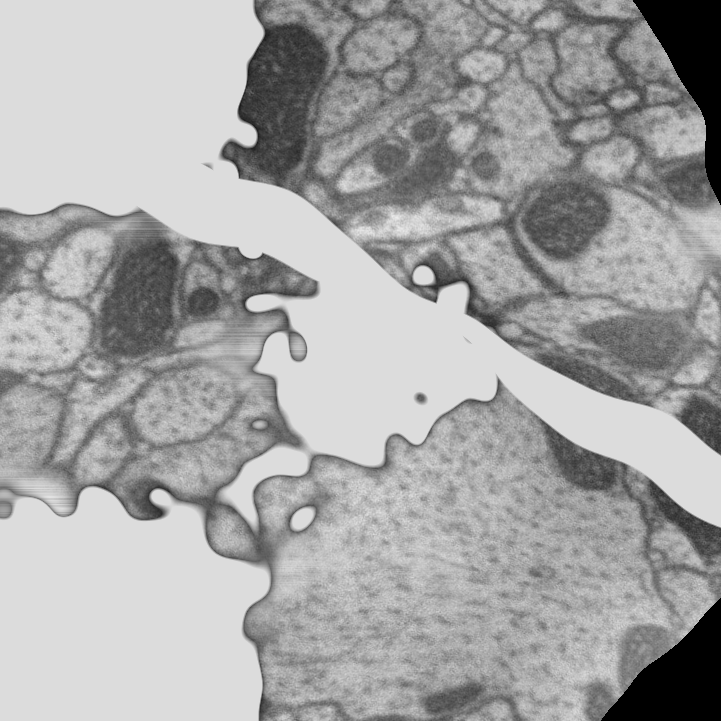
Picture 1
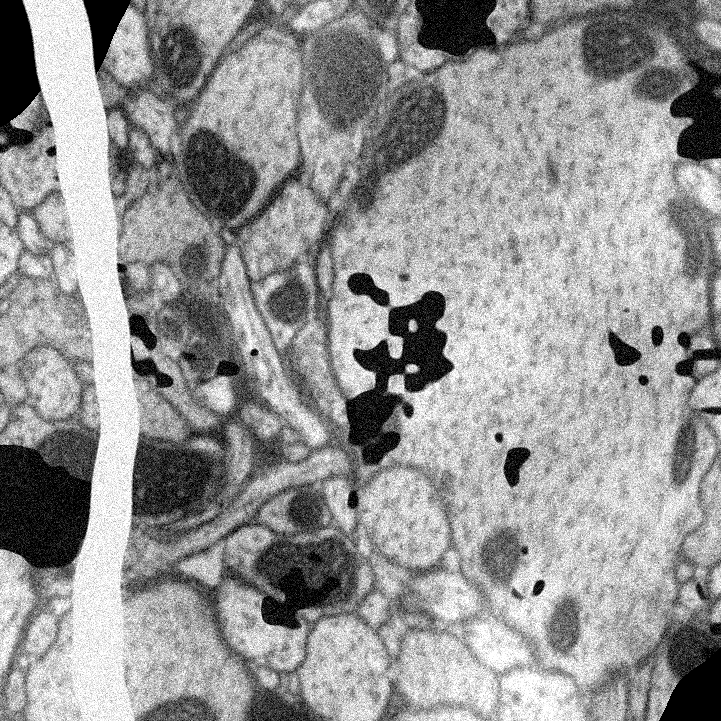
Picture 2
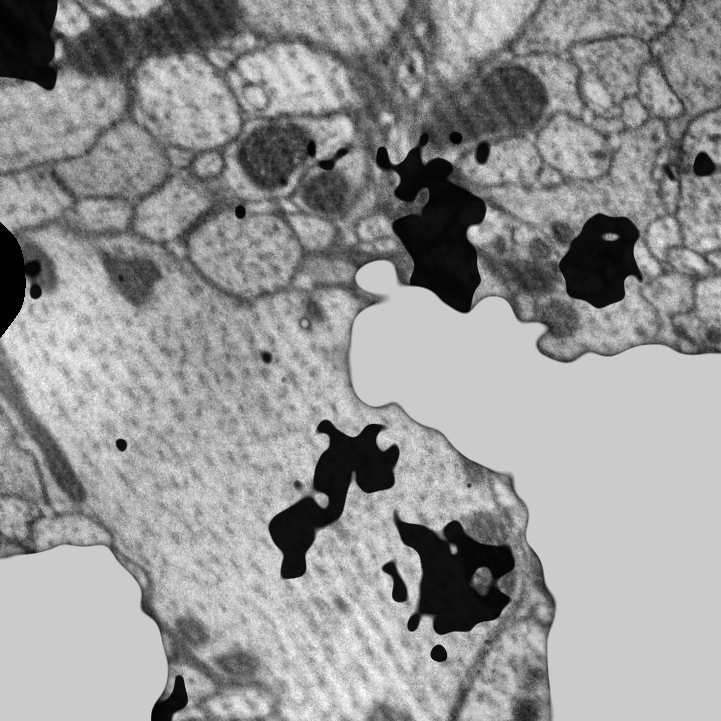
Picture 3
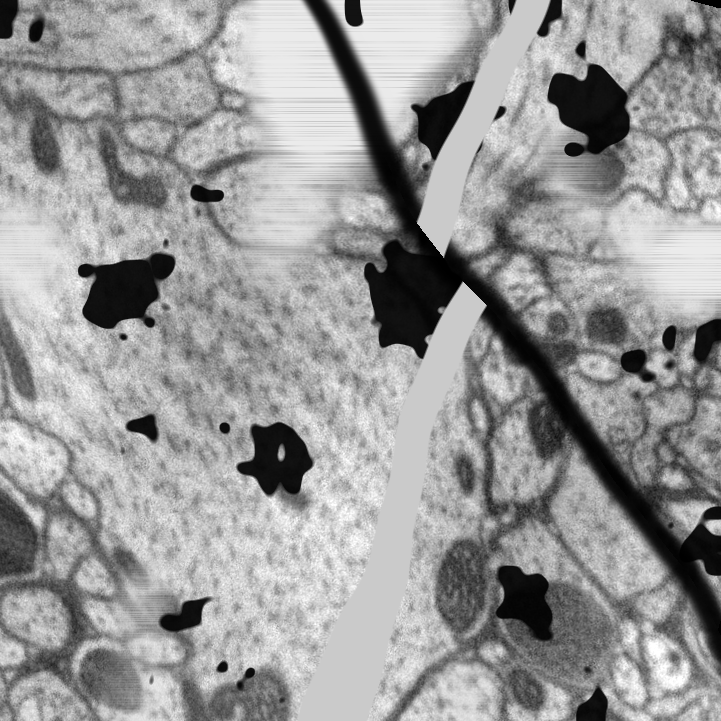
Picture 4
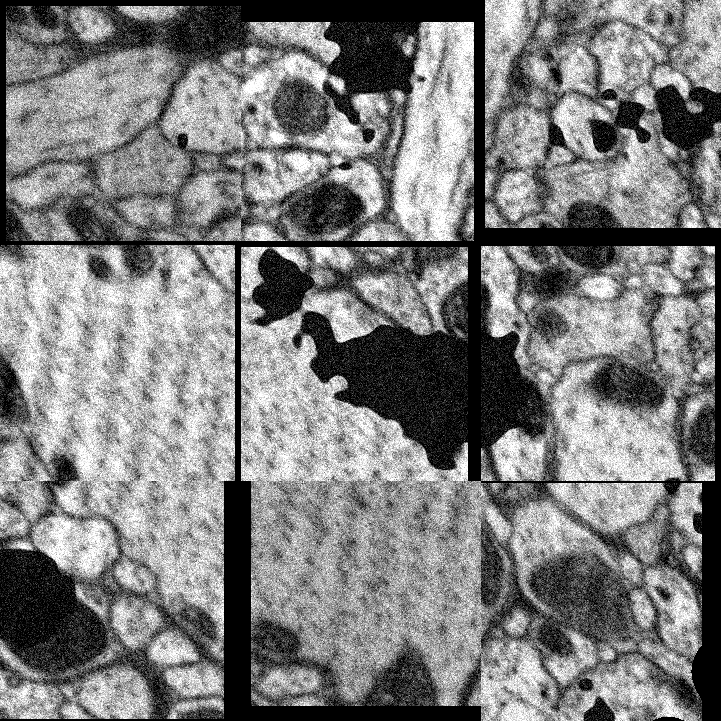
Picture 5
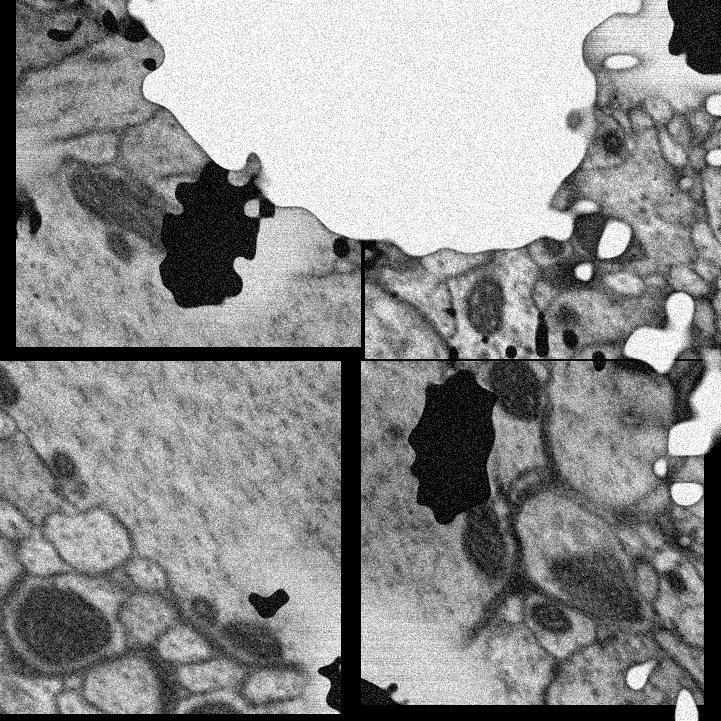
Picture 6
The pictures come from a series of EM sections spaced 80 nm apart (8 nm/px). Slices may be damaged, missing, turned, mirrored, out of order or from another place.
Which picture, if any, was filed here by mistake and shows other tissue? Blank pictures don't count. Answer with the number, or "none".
none

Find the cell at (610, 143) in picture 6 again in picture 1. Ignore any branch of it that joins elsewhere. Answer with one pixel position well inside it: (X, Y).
(376, 46)

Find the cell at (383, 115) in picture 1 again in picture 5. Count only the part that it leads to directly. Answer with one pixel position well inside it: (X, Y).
(624, 208)

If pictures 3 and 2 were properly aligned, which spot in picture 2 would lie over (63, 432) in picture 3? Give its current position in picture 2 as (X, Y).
(651, 499)

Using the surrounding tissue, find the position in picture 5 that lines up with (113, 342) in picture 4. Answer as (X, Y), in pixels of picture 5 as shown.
(139, 421)

